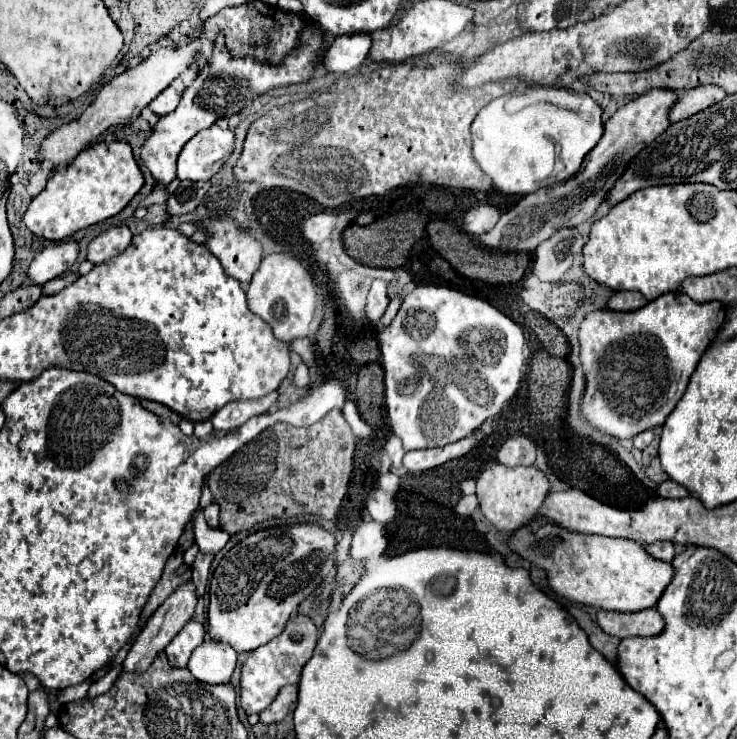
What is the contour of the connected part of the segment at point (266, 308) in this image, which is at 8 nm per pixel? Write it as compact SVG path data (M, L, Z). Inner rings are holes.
M268 254L254 274L248 290L248 308L268 322L280 342L290 344L296 338L308 336L310 322L316 310L316 288L310 272L290 254Z

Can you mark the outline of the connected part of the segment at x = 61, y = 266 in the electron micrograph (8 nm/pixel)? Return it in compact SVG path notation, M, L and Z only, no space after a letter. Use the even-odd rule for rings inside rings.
M60 242L44 248L40 254L34 256L30 262L26 280L30 284L46 284L52 278L58 278L70 270L70 266L78 258L78 244L76 242Z

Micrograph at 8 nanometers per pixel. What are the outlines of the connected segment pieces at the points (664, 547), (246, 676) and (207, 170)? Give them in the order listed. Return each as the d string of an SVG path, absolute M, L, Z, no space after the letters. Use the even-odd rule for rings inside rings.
M652 542L646 550L648 550L648 554L652 554L654 558L664 560L664 562L670 562L676 554L674 544L670 544L670 542Z
M296 614L290 618L288 626L282 630L280 636L276 636L268 644L256 648L254 652L250 652L250 656L242 664L242 672L240 672L240 704L246 710L246 714L262 712L264 708L270 706L270 702L276 698L276 694L282 686L299 681L304 660L310 660L316 640L318 640L318 630L316 630L312 618L306 614Z
M212 124L188 140L178 156L178 180L210 180L234 150L234 132Z

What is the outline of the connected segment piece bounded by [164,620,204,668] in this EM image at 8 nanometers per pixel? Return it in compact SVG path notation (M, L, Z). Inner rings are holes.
M188 620L186 626L172 638L172 642L164 648L172 666L182 668L188 664L188 658L196 646L204 642L204 626L196 620Z

